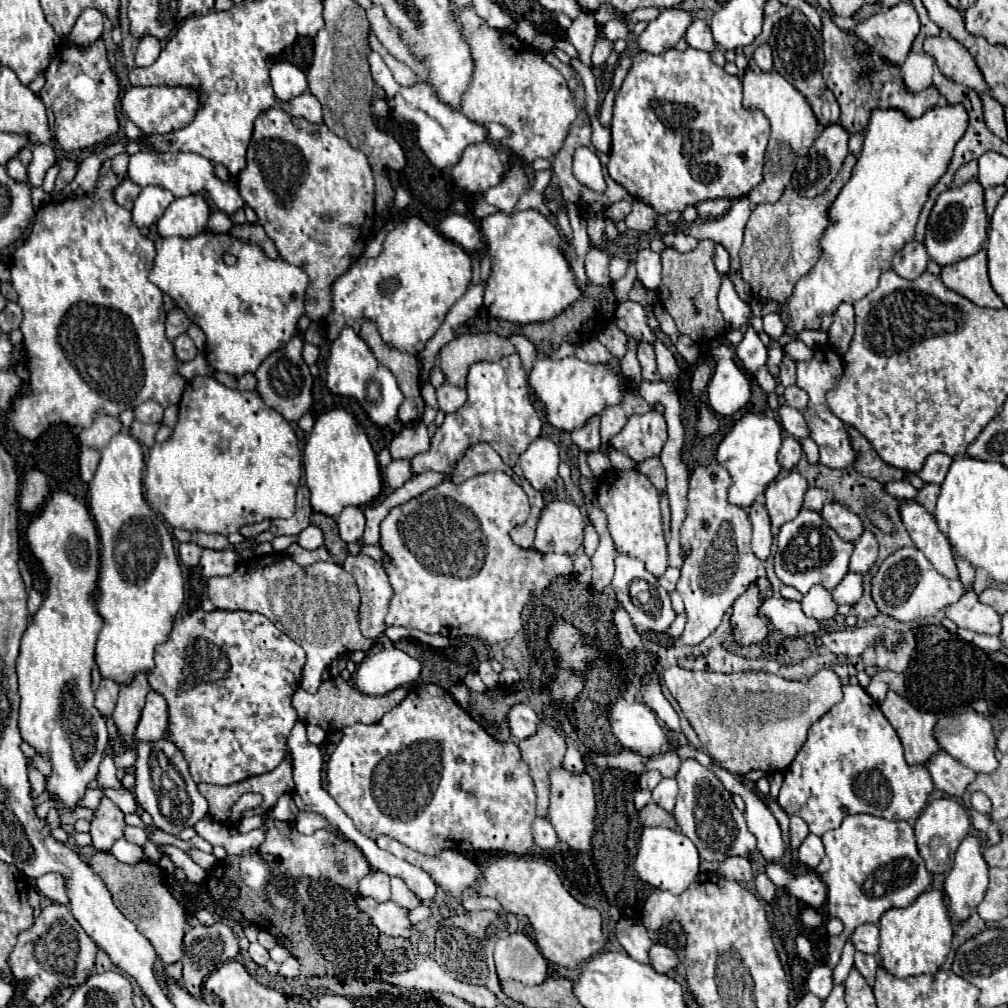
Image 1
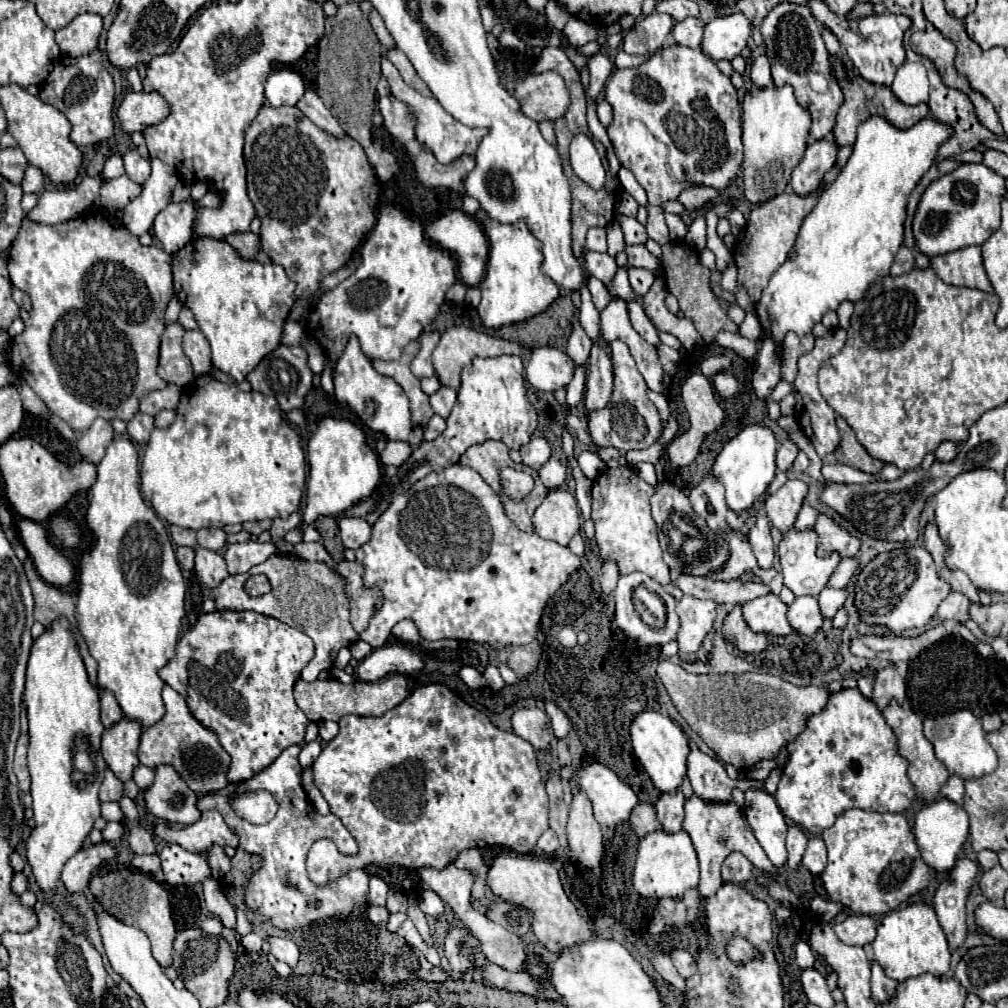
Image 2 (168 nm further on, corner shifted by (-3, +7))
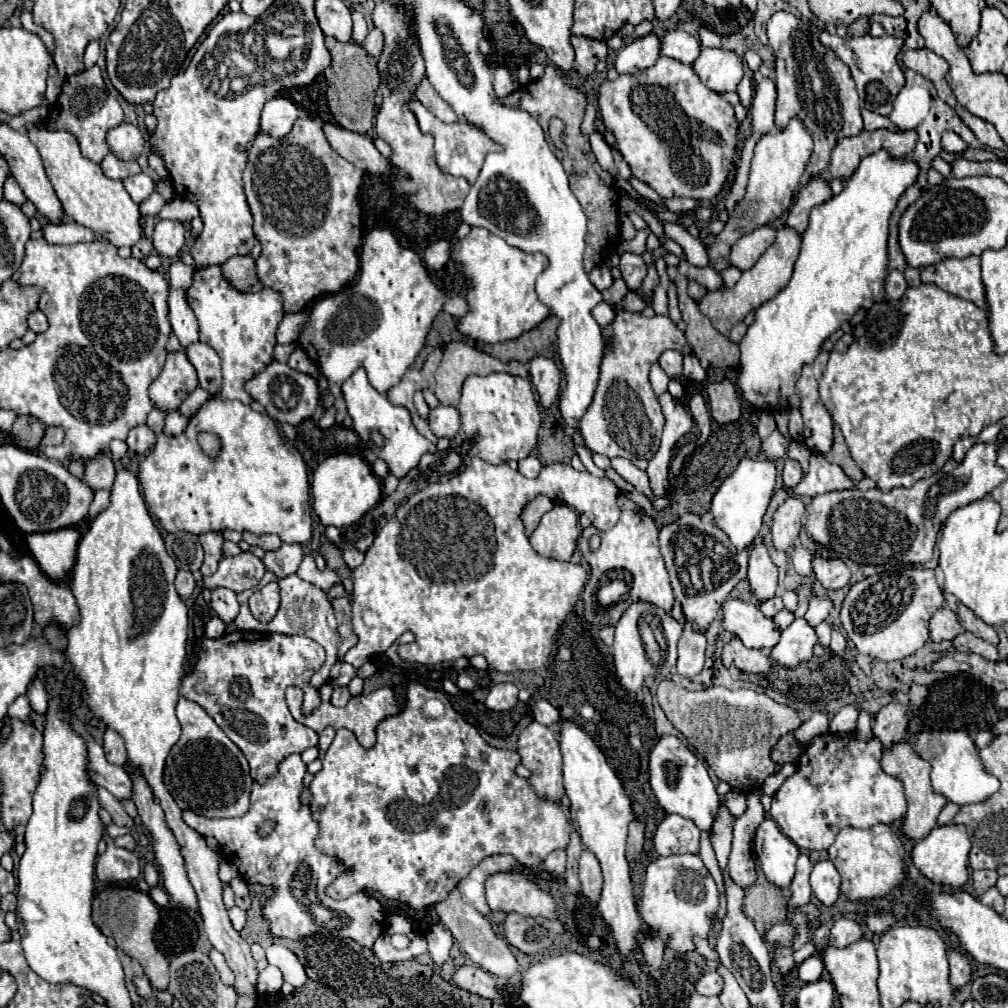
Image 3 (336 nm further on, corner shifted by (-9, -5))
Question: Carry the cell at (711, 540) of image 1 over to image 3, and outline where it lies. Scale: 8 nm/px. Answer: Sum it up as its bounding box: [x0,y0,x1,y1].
[678,628,706,678]

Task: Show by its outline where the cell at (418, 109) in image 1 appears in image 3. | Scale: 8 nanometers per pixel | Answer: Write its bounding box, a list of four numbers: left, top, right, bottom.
[406,100,500,184]

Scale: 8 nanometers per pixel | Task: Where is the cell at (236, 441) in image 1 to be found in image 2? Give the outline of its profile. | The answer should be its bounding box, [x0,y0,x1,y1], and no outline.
[140,376,306,530]

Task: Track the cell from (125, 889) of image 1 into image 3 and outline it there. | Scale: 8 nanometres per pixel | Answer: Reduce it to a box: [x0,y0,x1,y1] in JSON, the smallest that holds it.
[92,886,170,990]

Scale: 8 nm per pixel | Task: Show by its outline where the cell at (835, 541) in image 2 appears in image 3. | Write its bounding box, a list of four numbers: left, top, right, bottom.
[812,554,850,590]

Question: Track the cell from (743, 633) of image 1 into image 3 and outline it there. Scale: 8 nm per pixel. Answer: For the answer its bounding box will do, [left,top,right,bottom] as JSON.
[722,638,772,674]

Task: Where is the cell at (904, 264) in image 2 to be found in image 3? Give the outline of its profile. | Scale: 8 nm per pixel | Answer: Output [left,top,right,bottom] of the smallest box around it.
[886,270,908,300]

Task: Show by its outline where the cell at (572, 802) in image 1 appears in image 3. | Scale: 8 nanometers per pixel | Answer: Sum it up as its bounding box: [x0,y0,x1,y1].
[580,850,602,902]

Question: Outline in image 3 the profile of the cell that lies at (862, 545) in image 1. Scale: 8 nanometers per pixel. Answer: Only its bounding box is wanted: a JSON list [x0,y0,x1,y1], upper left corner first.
[806,596,832,626]

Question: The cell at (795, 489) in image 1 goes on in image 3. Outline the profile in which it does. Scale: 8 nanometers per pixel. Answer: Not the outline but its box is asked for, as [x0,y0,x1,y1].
[770,498,806,550]

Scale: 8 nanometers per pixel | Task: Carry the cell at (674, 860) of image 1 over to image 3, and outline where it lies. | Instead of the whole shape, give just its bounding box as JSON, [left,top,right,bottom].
[640,854,720,952]

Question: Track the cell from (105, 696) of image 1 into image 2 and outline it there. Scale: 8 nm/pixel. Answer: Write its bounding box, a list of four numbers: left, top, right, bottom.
[100,690,122,730]

